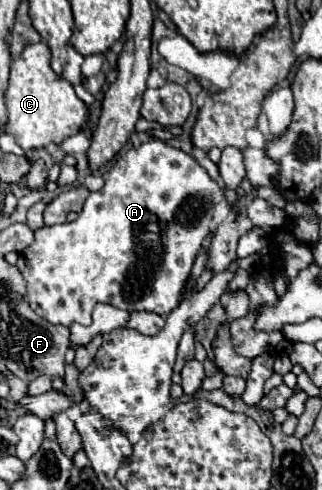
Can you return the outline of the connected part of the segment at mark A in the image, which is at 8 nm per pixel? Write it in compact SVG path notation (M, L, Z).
M150 139L116 159L100 191L90 193L76 221L40 227L34 241L18 255L16 267L28 283L28 303L46 321L70 327L72 323L90 325L96 303L108 303L124 311L152 311L168 315L186 291L190 271L204 239L214 227L214 207L224 199L220 187L206 169L188 153Z

